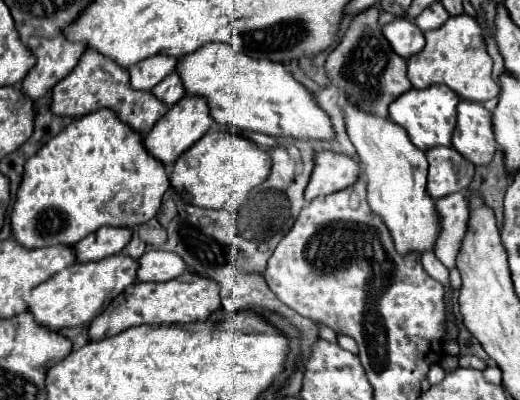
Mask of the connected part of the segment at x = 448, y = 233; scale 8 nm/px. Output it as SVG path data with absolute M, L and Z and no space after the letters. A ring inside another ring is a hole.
M452 193L436 201L436 209L442 215L442 233L436 241L436 257L448 267L454 267L454 259L460 251L462 239L468 231L470 205L464 193Z

